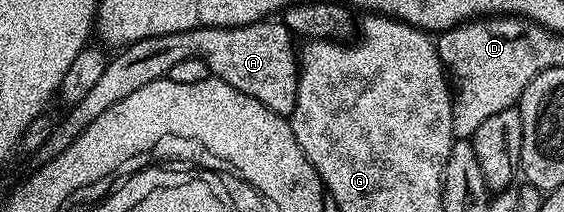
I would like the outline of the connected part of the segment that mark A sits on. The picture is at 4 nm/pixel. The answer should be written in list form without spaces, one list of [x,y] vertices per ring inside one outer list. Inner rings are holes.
[[[277,19],[258,20],[255,24],[245,24],[239,28],[193,28],[176,34],[160,34],[152,38],[144,38],[135,44],[125,45],[115,56],[107,59],[104,74],[92,85],[92,90],[80,98],[80,102],[69,105],[66,117],[55,127],[38,152],[32,156],[35,165],[41,166],[49,160],[62,157],[64,150],[72,146],[72,142],[104,110],[116,106],[116,102],[124,102],[128,94],[141,88],[148,88],[152,82],[169,77],[172,66],[185,60],[199,60],[208,66],[211,77],[222,80],[228,86],[240,90],[240,94],[248,94],[256,98],[268,110],[289,117],[294,109],[294,99],[298,89],[298,65],[296,59],[295,37]]]

